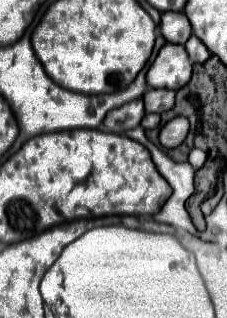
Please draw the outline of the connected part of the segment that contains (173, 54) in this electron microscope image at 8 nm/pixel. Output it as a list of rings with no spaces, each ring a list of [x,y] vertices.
[[[166,42],[146,72],[150,88],[182,88],[192,76],[192,62],[182,44]]]

